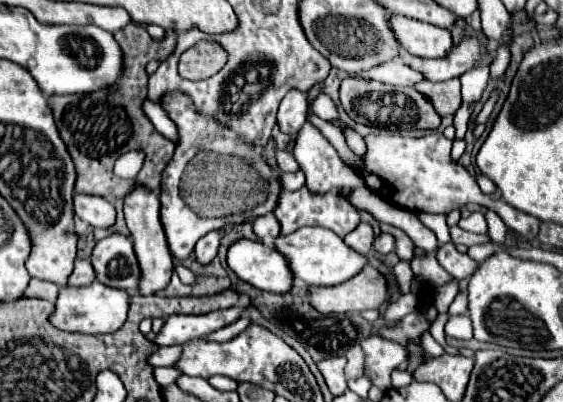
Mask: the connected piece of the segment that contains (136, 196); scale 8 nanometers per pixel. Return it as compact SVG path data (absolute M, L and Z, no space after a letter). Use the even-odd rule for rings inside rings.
M135 186L125 198L123 198L123 212L125 212L125 220L127 220L127 228L131 230L133 236L133 244L135 244L135 254L139 258L139 266L141 266L141 282L139 282L139 292L143 296L149 296L161 288L165 288L165 284L169 284L171 272L173 272L173 264L171 264L171 254L169 254L169 244L163 232L163 224L161 224L161 202L159 202L159 194L155 196L155 190L149 190L145 186Z

